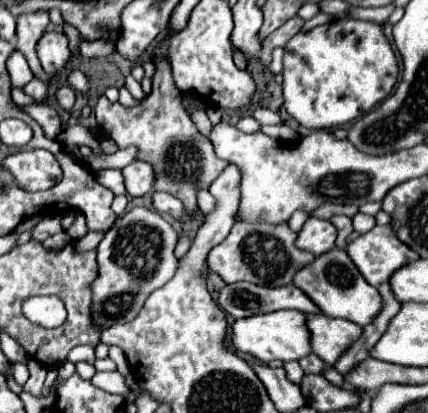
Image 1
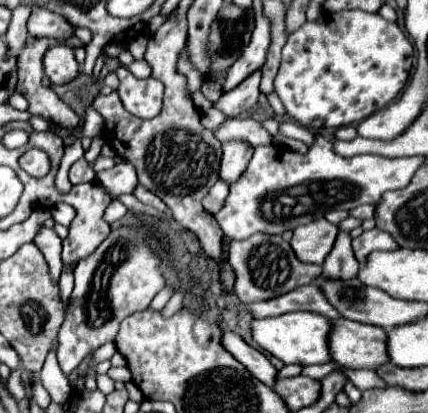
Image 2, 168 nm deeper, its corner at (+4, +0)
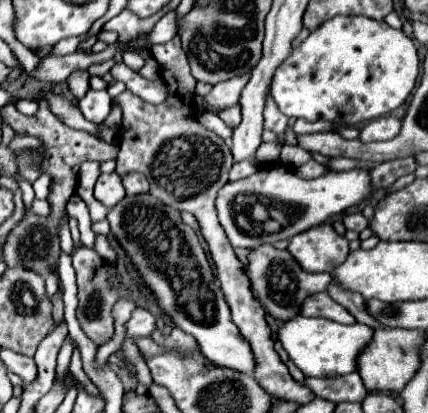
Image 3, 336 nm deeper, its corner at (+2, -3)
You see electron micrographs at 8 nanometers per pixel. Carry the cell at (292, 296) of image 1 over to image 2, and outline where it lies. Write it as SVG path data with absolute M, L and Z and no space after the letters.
M303 285L297 287L285 295L273 297L269 301L255 301L255 303L245 303L245 309L251 313L251 317L275 317L291 311L313 311L319 313L327 319L337 319L339 313L329 305L321 289L315 285Z

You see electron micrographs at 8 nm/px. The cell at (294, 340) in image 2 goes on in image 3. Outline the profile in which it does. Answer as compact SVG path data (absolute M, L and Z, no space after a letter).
M295 316L293 320L285 322L279 328L279 340L283 348L287 350L289 358L297 364L297 368L305 376L315 376L315 378L331 378L331 376L341 376L357 370L357 358L361 352L369 346L373 338L373 328L365 324L337 324L329 322L323 318L307 318L307 316Z

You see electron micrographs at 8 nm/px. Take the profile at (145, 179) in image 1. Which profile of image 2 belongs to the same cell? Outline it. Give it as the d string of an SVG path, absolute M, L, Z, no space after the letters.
M121 161L113 169L99 173L97 183L107 189L111 197L119 197L121 193L133 193L139 185L139 179L133 165L129 165L129 161Z

